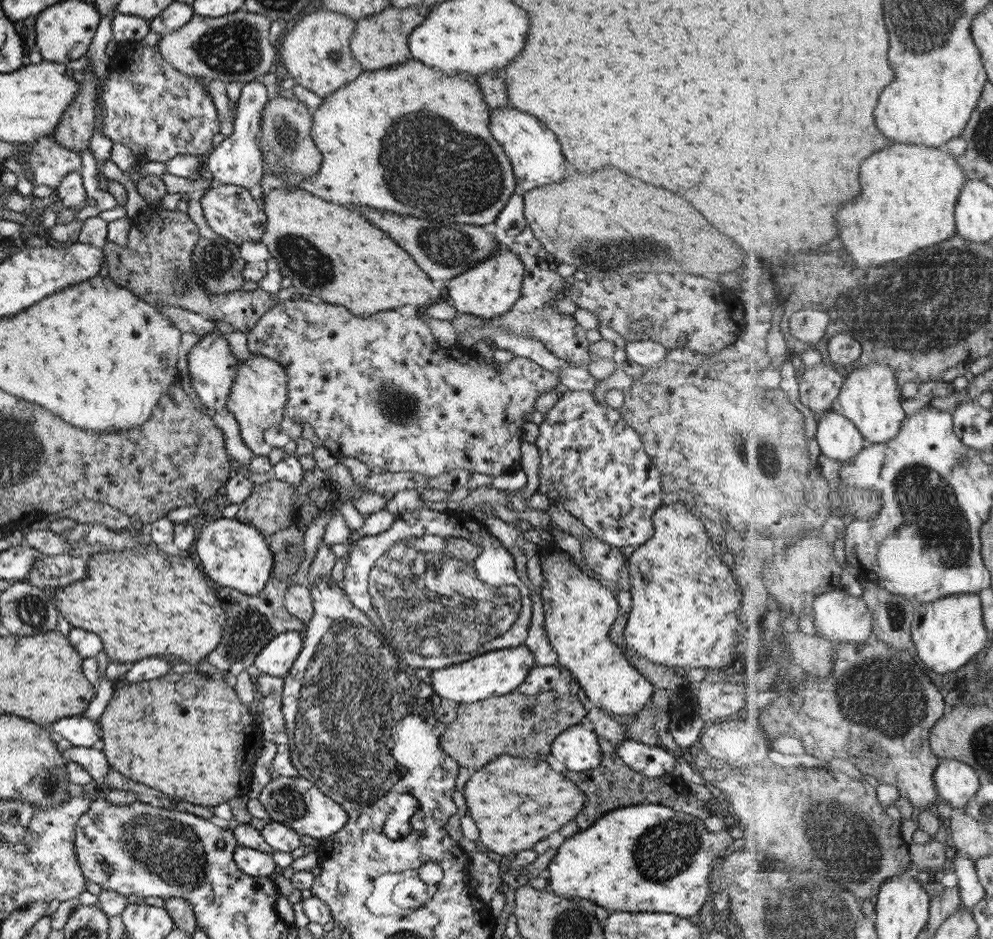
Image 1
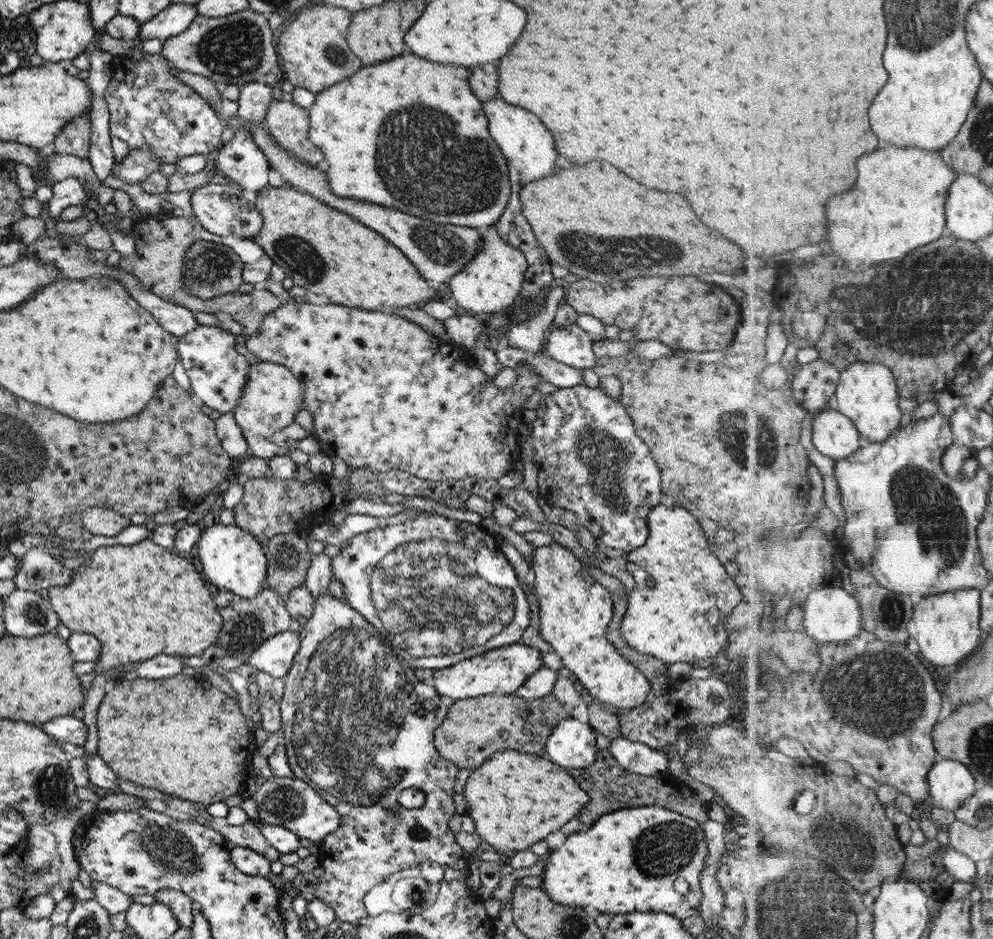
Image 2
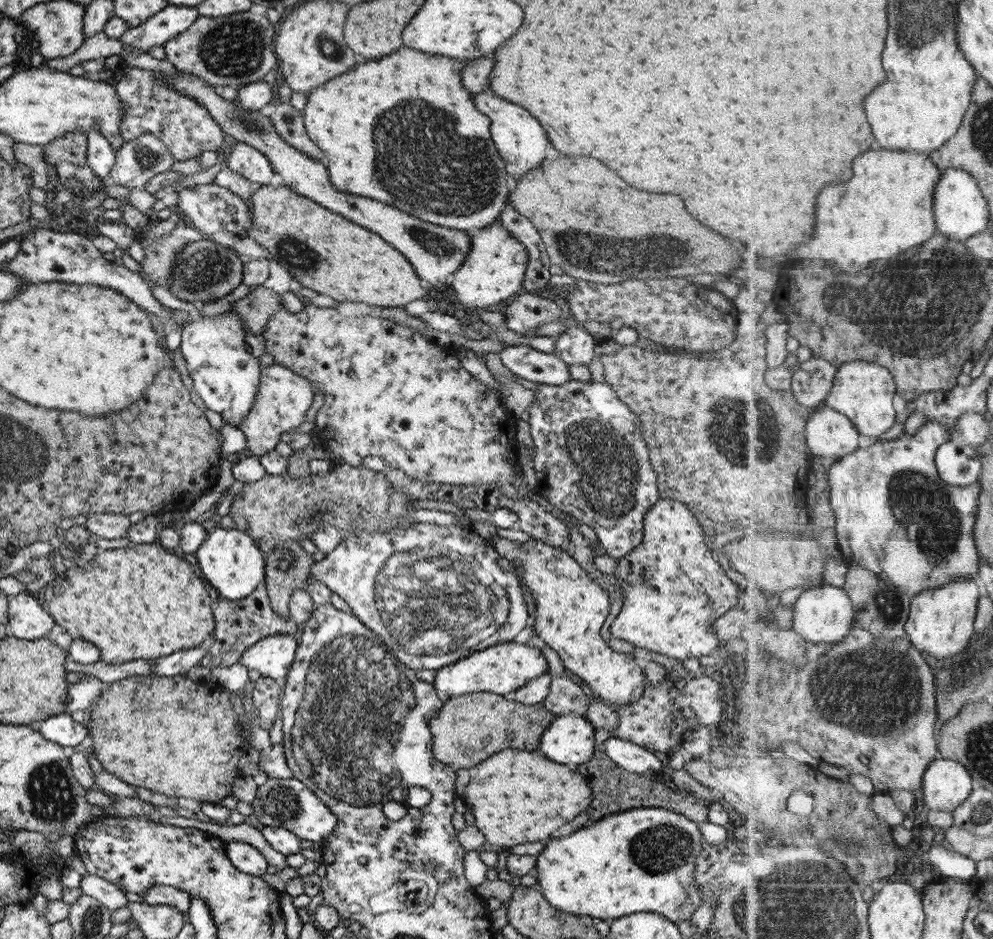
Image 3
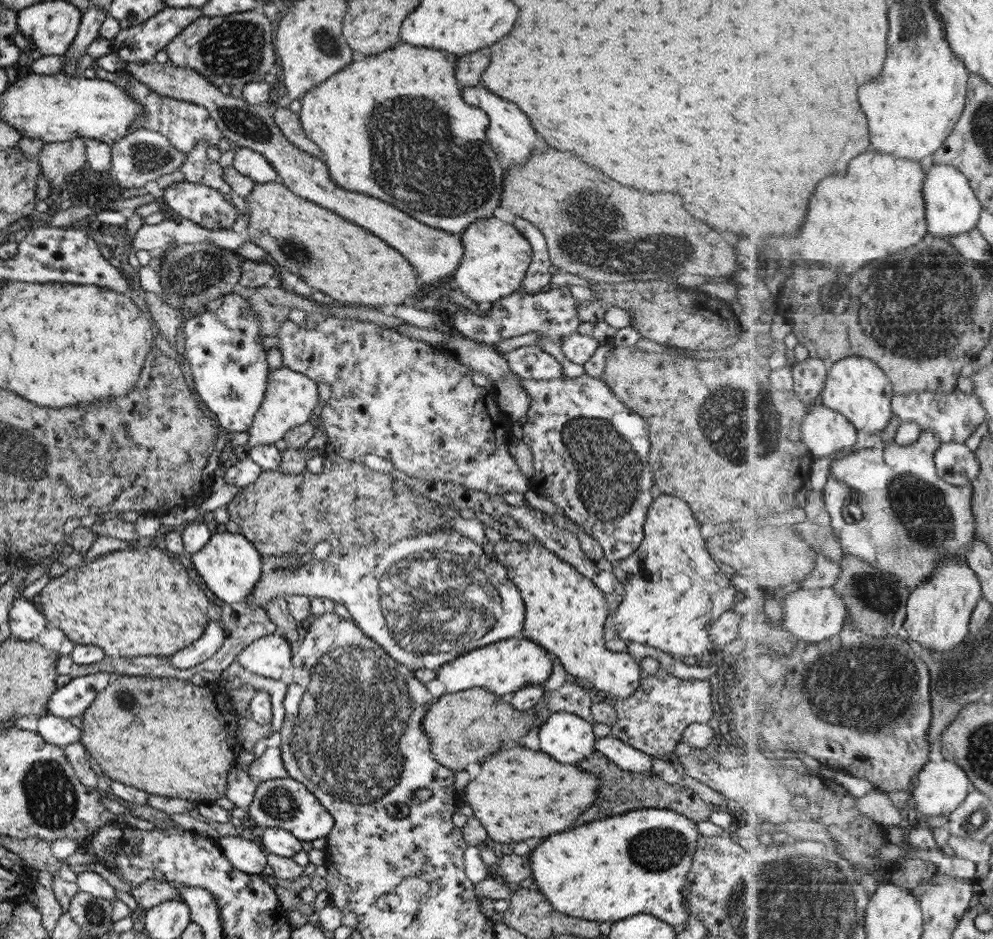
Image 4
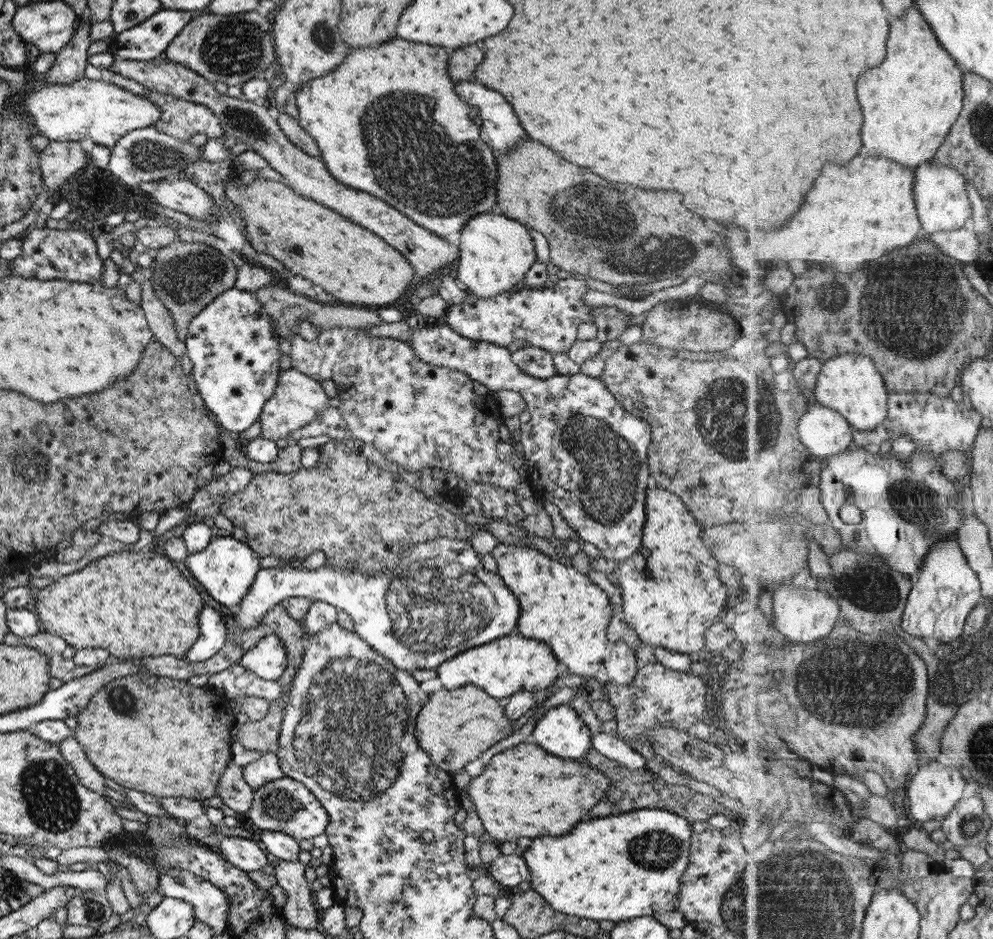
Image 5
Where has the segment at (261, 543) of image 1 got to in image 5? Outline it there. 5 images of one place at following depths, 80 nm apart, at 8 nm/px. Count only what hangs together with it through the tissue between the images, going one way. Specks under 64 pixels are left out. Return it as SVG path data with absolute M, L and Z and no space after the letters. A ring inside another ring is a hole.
M215 536L201 552L187 555L183 564L199 586L207 592L215 602L231 607L241 602L249 585L254 583L255 576L260 570L259 556L245 543L230 536Z

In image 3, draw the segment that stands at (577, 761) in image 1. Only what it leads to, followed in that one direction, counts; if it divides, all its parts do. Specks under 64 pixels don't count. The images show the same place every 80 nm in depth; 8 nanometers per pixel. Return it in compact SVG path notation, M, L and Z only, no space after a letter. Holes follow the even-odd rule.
M556 715L540 734L539 750L557 764L583 764L593 754L594 729L586 718Z

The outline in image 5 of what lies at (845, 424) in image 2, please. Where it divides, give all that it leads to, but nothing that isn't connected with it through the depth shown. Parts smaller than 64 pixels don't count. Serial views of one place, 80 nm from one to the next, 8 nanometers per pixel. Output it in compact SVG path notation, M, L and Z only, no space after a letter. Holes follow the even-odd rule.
M821 403L808 407L798 423L802 444L822 460L839 455L851 447L854 442L853 426L836 410Z

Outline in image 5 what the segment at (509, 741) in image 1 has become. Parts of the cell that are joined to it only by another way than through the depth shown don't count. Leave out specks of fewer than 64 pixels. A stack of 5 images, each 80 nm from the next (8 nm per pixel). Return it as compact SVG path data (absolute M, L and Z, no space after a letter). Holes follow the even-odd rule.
M473 685L431 692L426 696L426 701L421 705L417 718L415 718L414 735L419 748L424 750L432 763L439 768L450 774L460 772L467 762L475 760L481 752L485 752L489 746L493 746L495 742L499 742L501 738L505 738L505 735L509 734L514 722L504 715L503 705L503 701L491 698L484 690Z

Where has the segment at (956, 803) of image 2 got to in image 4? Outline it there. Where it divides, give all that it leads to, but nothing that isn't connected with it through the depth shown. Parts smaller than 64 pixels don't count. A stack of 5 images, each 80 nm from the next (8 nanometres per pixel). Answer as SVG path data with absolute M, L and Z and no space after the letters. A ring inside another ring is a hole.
M944 757L941 762L929 762L923 767L910 794L921 814L948 816L967 798L972 788L966 769Z

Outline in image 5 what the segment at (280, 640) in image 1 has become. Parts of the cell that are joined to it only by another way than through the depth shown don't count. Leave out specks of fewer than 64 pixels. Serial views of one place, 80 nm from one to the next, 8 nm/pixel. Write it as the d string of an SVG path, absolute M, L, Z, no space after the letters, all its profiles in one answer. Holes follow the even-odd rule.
M268 632L240 656L238 663L263 680L277 681L286 662L284 646L273 632Z

